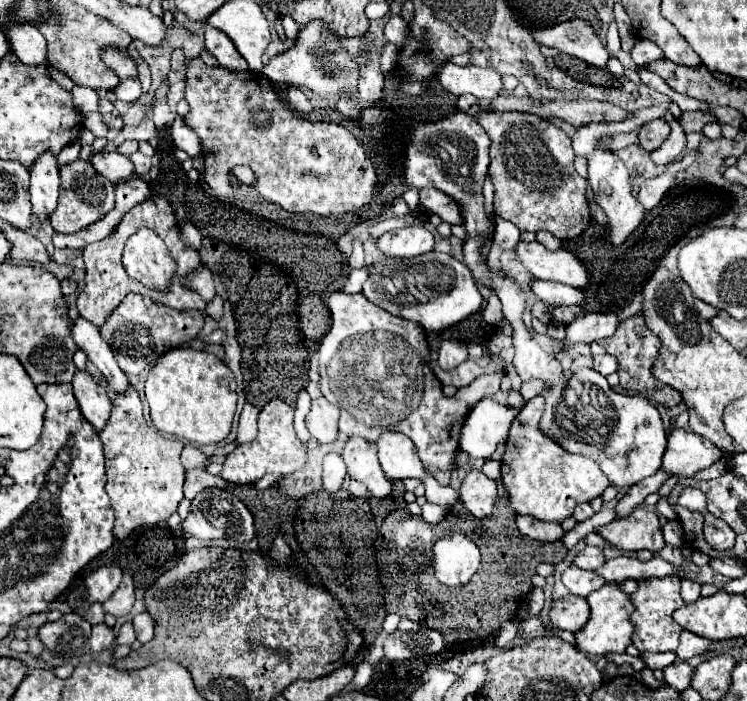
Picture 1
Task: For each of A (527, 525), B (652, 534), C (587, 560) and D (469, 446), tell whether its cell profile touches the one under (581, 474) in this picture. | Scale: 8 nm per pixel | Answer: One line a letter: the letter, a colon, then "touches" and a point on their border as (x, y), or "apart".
A: touches (538, 519)
B: apart
C: apart
D: touches (511, 425)

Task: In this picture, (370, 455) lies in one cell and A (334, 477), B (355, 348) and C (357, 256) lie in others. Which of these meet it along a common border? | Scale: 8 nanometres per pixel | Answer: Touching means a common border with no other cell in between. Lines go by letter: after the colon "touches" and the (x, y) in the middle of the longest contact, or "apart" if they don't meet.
A: touches (345, 465)
B: touches (362, 437)
C: apart

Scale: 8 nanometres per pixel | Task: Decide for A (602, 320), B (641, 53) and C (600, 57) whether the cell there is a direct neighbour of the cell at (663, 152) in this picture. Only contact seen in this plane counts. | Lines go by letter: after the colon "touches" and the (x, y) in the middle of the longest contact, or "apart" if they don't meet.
A: apart
B: apart
C: apart

